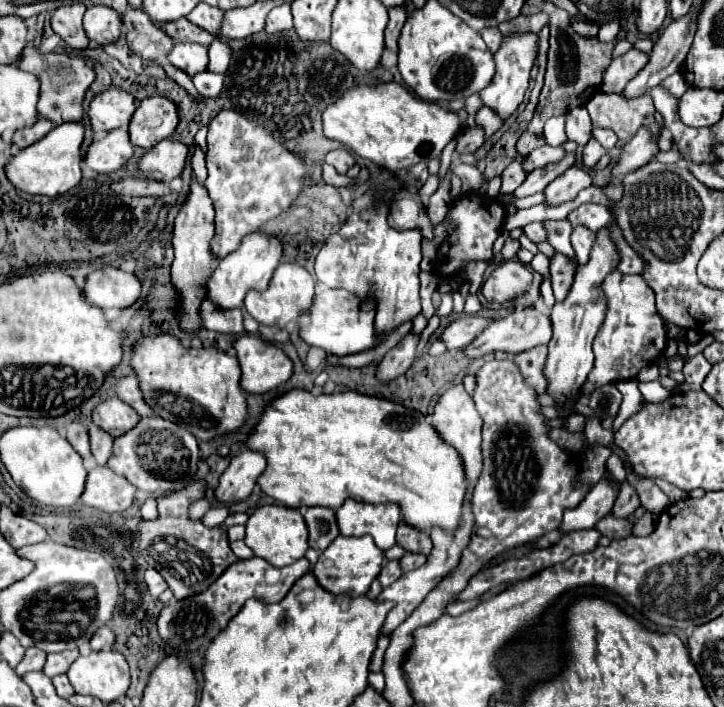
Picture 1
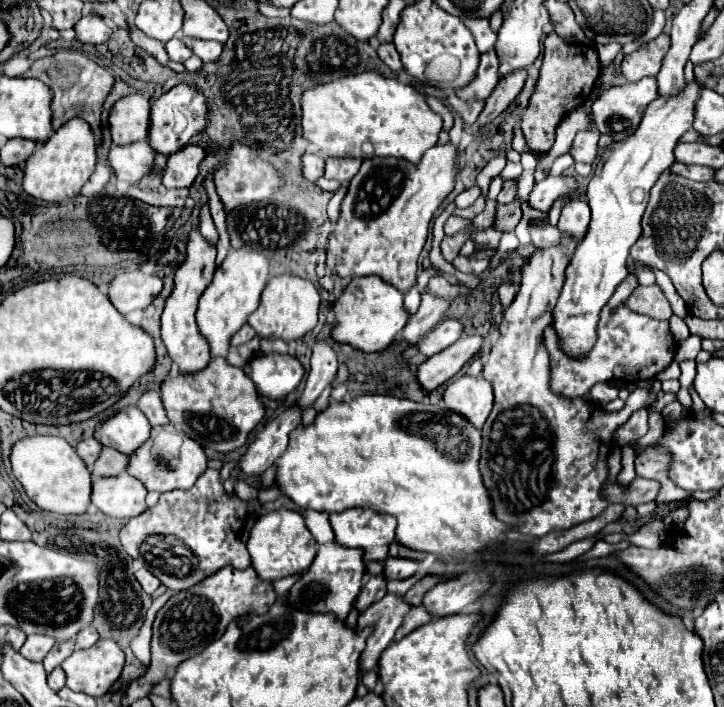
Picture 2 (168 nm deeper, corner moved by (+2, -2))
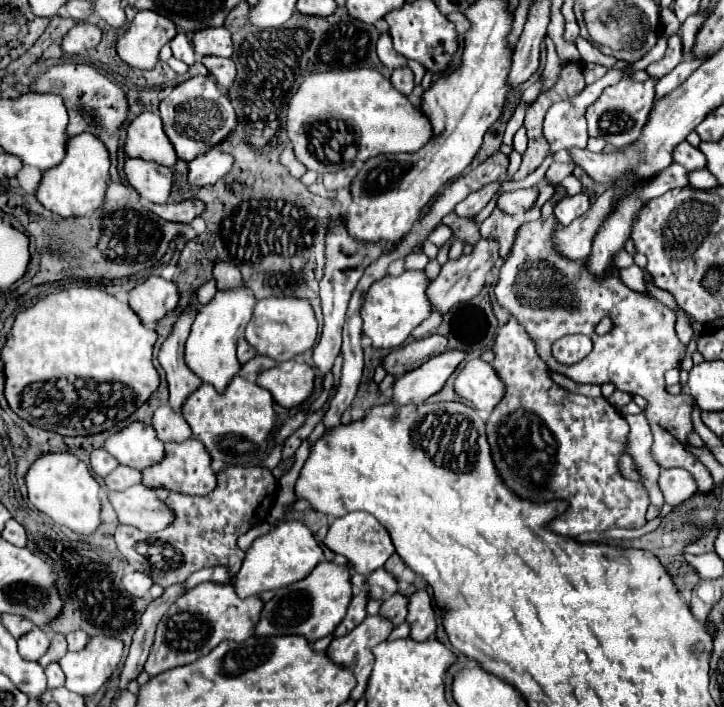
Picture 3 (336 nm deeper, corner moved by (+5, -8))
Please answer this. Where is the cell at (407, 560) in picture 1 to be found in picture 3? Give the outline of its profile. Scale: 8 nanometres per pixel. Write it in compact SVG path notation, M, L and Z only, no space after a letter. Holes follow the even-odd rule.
M380 568L376 574L368 576L368 586L370 586L370 596L372 598L384 598L386 594L396 594L398 592L398 580L388 574L388 570Z

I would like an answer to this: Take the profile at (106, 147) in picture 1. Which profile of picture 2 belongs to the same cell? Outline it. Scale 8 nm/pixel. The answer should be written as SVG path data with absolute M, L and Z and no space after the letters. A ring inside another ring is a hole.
M149 142L127 144L127 146L113 146L109 152L109 162L119 180L129 184L139 184L155 164L155 150Z

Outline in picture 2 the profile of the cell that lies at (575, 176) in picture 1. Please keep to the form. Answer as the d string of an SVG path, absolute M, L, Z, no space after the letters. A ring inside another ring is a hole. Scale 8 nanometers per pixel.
M547 176L545 180L537 182L527 198L527 202L531 204L531 208L535 210L541 210L541 212L549 212L551 204L559 198L559 196L565 196L565 200L571 198L573 190L577 188L575 184L575 178L573 176Z

